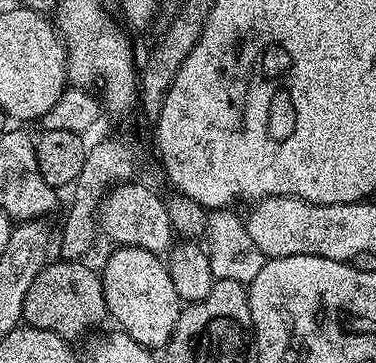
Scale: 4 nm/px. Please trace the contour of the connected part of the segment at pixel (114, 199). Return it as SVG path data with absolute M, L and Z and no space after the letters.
M132 179L116 184L104 196L103 204L99 206L97 225L109 240L115 241L116 246L128 245L141 247L150 253L166 254L173 244L176 236L174 227L171 226L167 202L158 197L147 185L138 185L138 180Z

